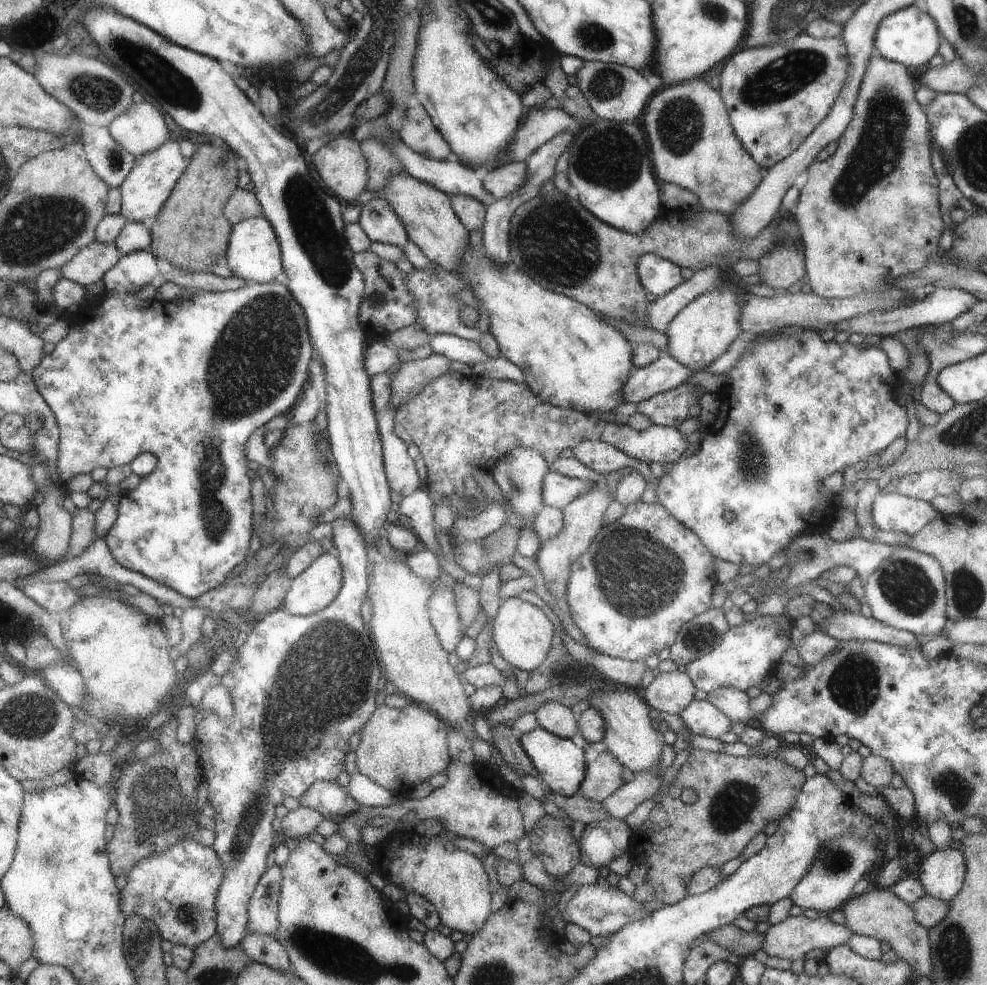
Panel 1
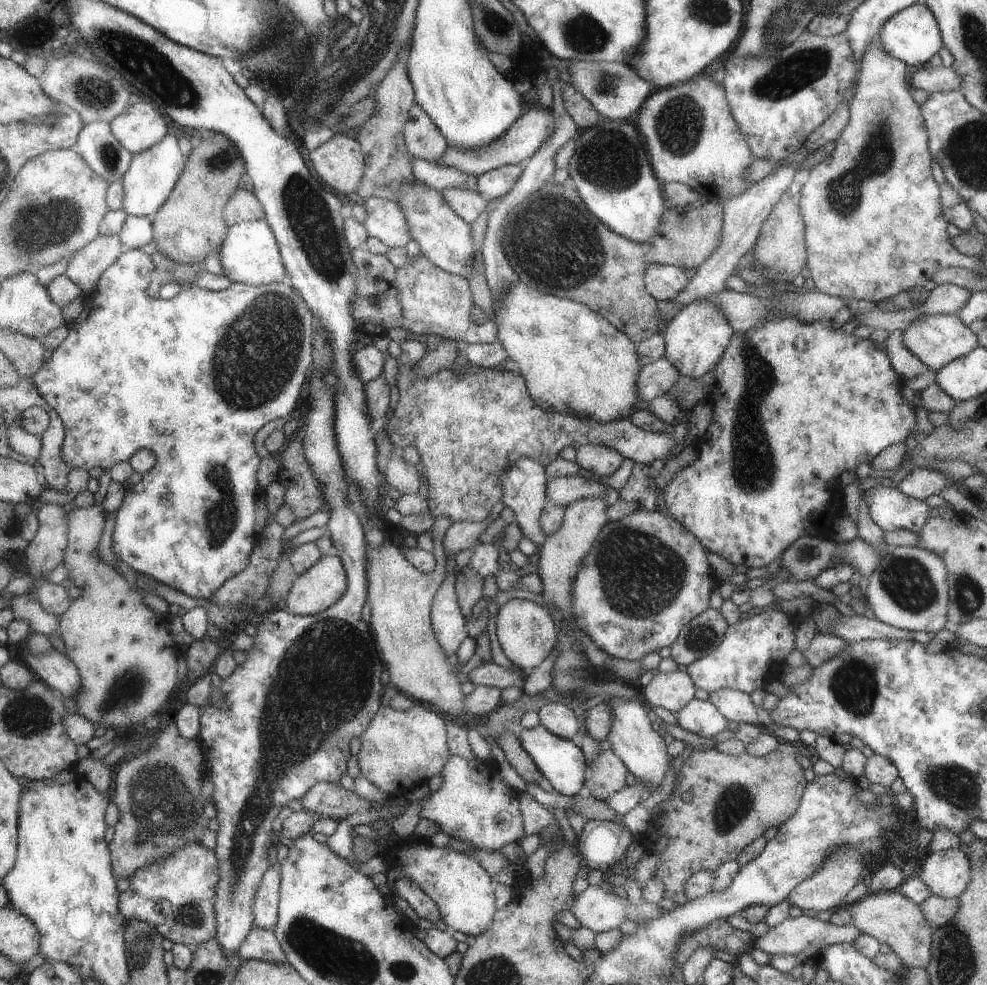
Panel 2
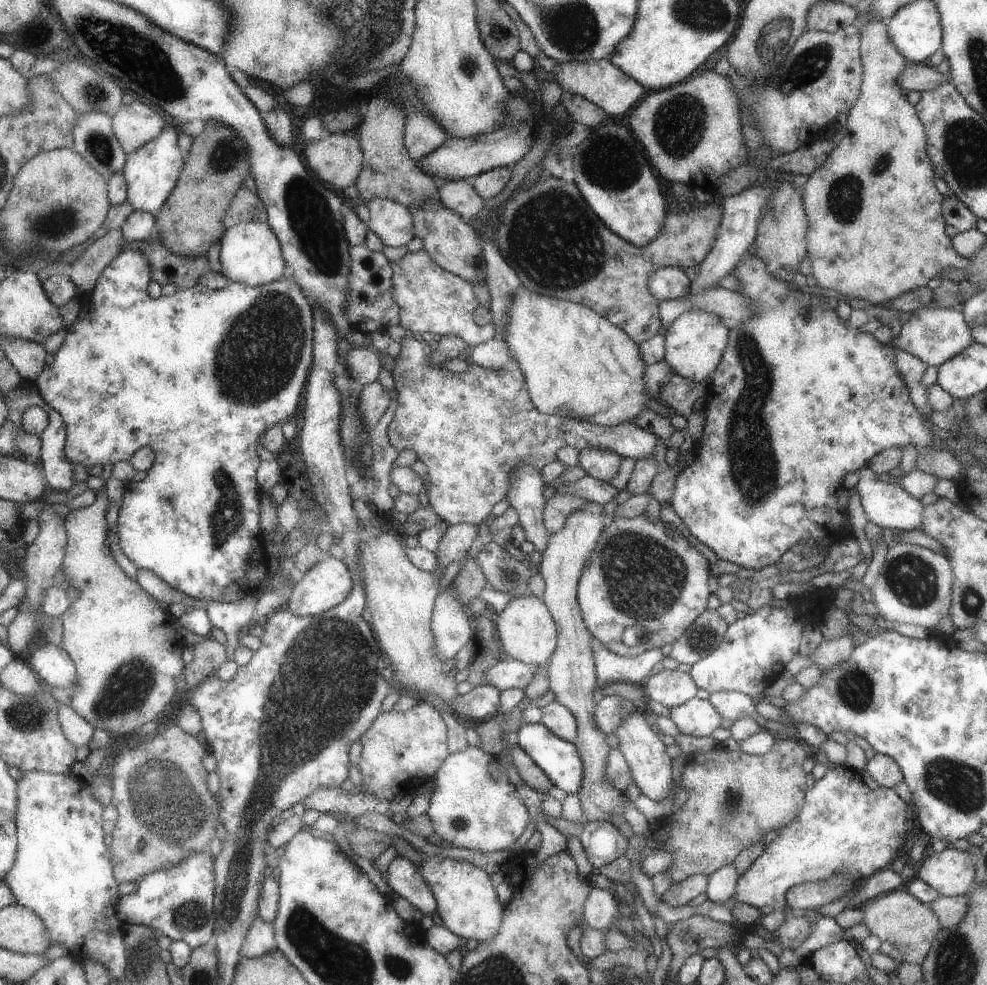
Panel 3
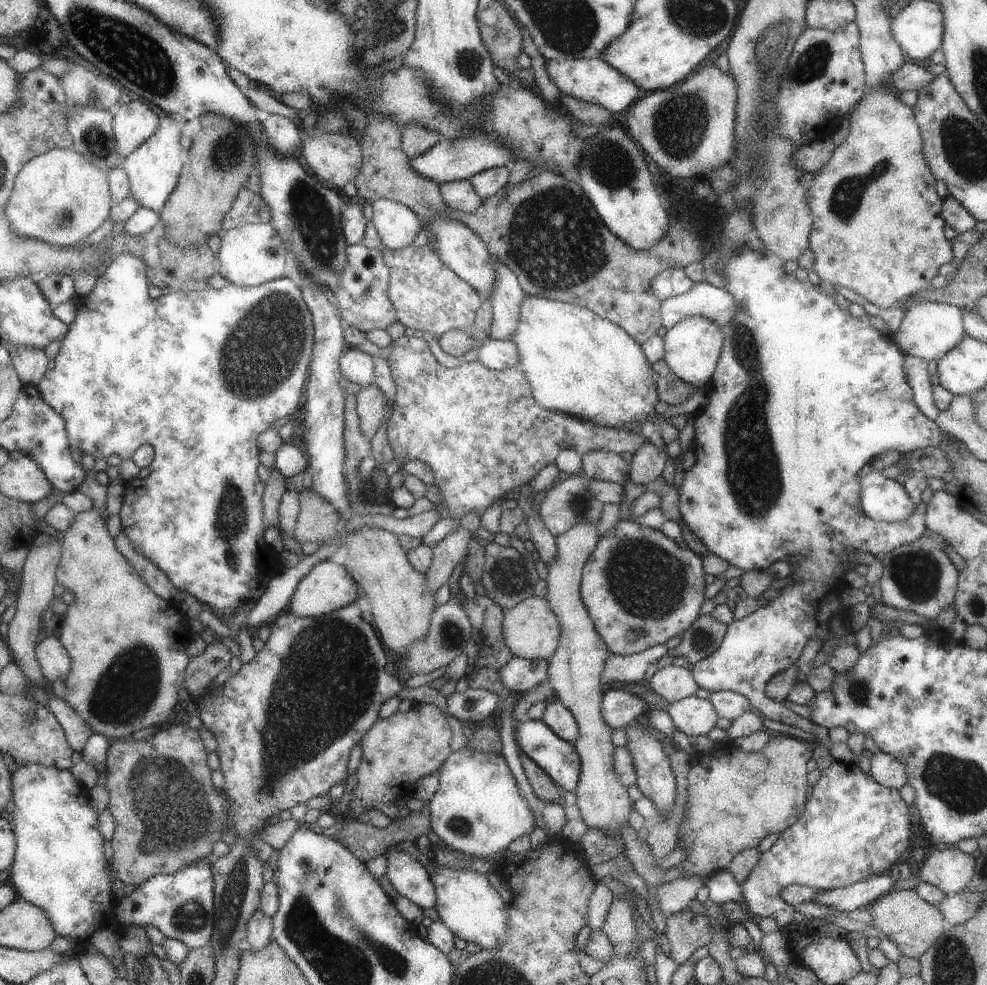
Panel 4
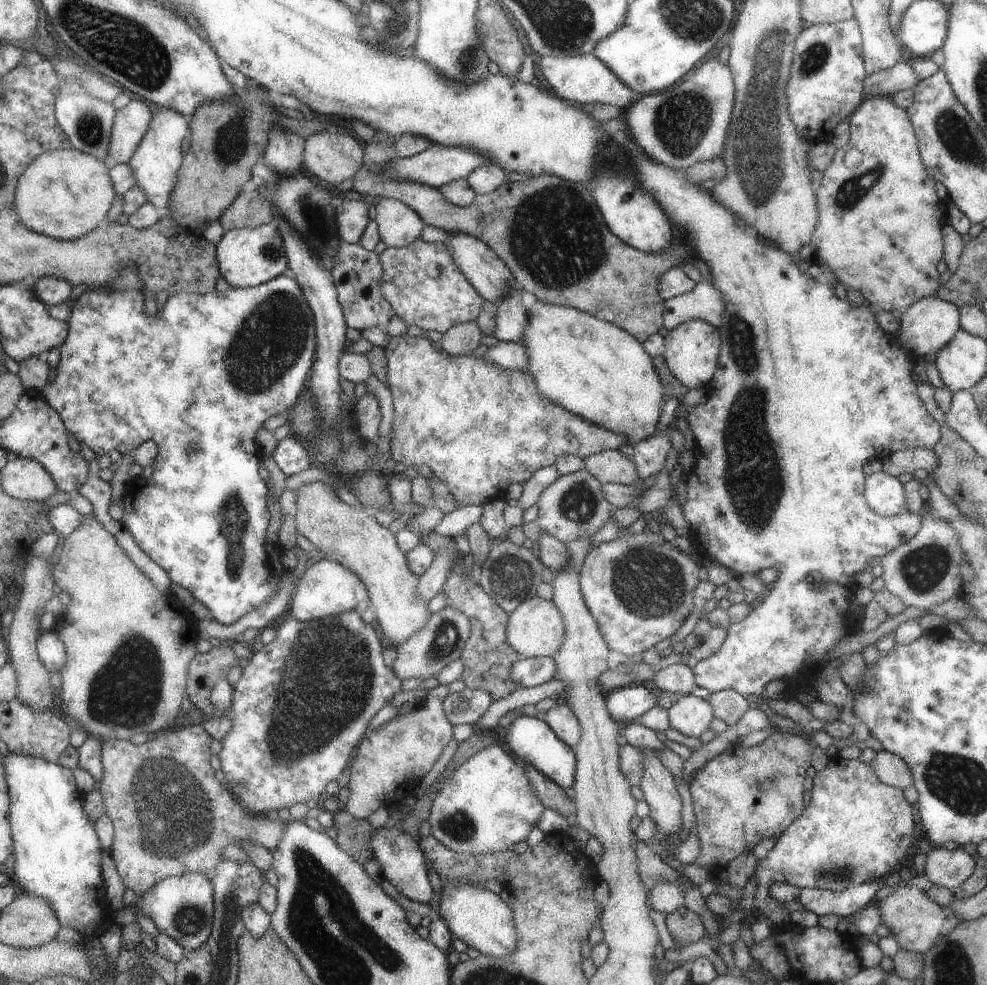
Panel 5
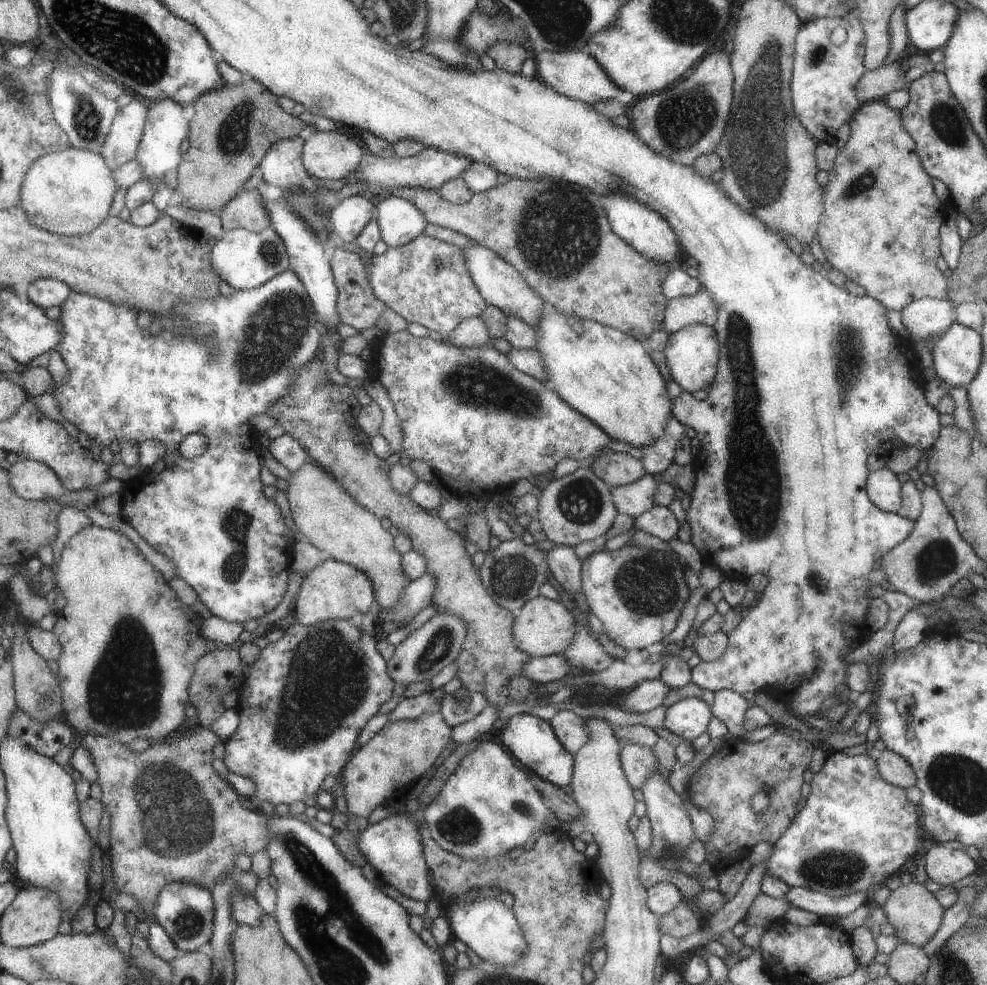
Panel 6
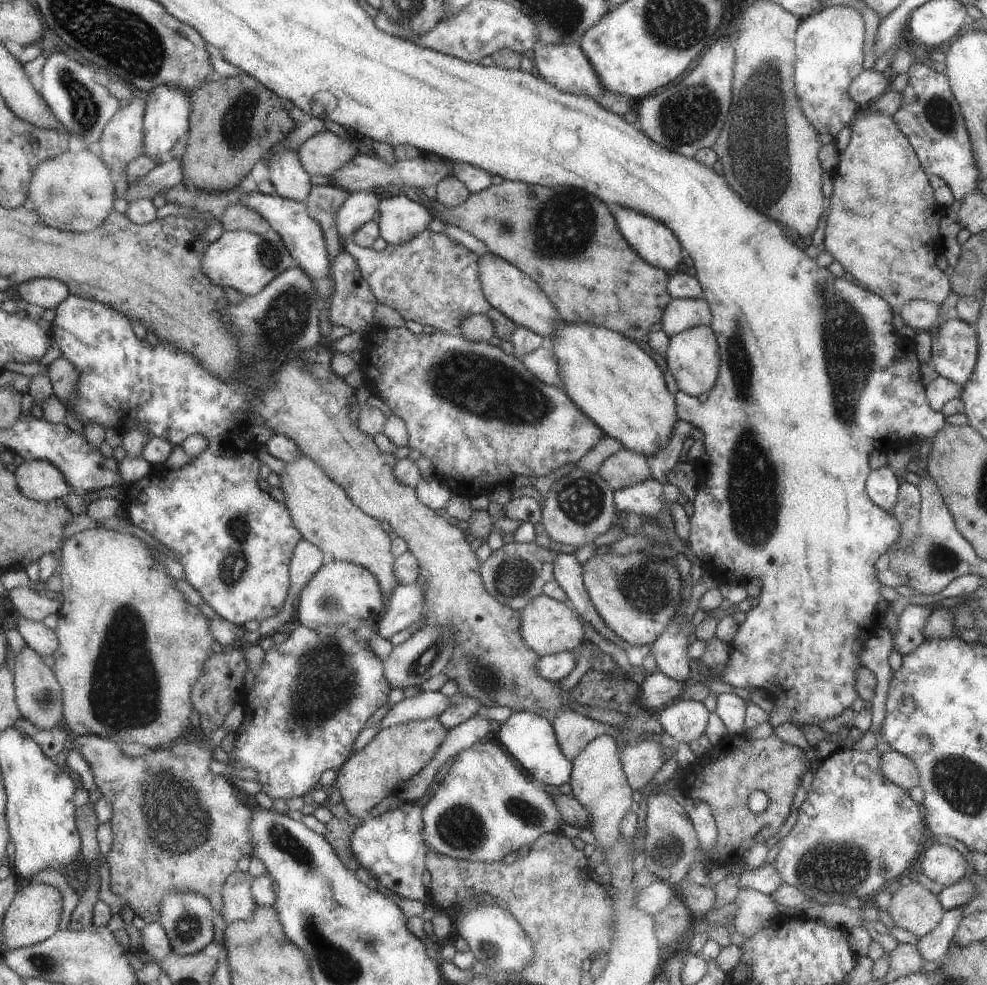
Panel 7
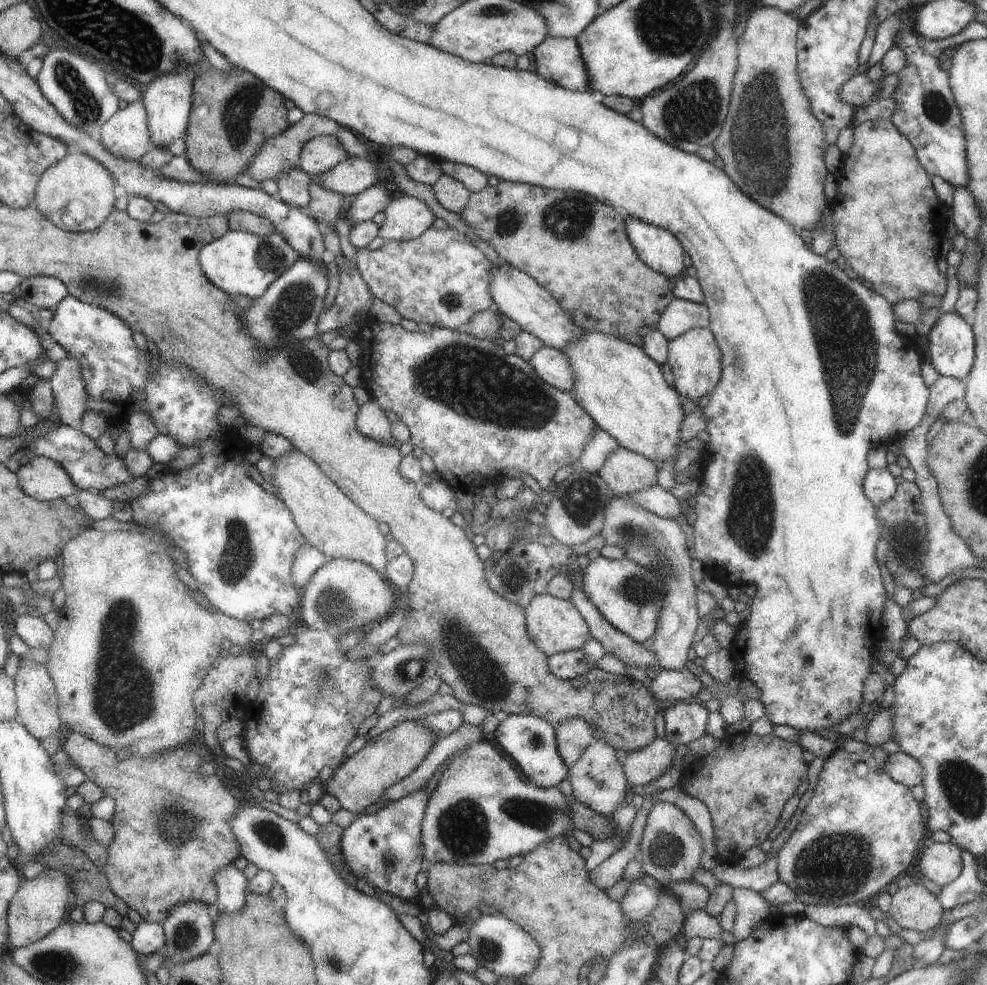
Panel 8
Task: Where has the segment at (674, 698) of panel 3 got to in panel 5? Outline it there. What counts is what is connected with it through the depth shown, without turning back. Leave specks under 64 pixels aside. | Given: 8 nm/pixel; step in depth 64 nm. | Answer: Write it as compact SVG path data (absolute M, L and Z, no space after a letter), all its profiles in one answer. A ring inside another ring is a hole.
M681 663L669 664L659 672L655 672L649 685L661 692L669 692L677 696L689 695L695 687L692 670Z

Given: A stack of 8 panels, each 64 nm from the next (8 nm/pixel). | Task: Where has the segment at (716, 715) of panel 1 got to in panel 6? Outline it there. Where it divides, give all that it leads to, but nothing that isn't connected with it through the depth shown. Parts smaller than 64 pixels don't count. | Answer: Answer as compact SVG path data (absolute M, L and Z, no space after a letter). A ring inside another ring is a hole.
M683 698L666 708L663 728L689 744L705 732L711 716L709 706L701 698Z

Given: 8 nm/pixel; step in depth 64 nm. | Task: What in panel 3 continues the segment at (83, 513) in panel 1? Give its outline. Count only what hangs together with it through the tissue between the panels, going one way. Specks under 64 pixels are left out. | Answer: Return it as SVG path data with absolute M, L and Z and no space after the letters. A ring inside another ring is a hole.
M105 489L98 492L97 500L89 508L72 510L66 518L66 554L59 574L62 584L73 586L78 598L62 614L62 647L68 652L77 667L77 684L70 692L70 706L79 716L91 722L96 730L105 730L110 736L129 734L147 722L157 722L171 702L175 690L184 686L183 644L177 640L175 626L167 622L167 609L161 609L161 602L150 596L137 580L131 580L119 566L107 542L107 508L109 498Z

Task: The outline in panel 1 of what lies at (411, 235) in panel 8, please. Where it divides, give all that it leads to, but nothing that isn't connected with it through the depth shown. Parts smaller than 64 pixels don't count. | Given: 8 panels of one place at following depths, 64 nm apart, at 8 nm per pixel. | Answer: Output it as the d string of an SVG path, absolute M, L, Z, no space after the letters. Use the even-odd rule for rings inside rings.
M375 196L361 206L358 220L361 228L369 235L372 242L387 243L405 248L409 244L409 234L403 220L394 212L393 206L382 196Z

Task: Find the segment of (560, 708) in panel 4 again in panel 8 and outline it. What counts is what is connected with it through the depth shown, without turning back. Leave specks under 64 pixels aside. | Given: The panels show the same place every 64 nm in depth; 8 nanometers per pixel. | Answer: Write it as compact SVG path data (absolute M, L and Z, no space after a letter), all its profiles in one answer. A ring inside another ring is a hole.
M565 718L554 726L557 752L565 766L571 766L594 741L593 732L595 728L581 718Z

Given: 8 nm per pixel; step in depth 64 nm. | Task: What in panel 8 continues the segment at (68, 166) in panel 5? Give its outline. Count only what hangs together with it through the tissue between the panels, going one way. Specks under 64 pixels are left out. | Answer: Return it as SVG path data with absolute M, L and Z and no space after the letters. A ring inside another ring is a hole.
M68 154L61 162L45 170L31 207L37 208L53 224L67 231L97 230L116 210L115 183L118 182L106 165L87 154Z

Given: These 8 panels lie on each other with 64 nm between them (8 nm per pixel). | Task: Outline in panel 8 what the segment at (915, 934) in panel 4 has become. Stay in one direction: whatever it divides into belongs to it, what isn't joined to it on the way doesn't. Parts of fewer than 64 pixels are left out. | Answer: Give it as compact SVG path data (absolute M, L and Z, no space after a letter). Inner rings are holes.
M912 883L898 888L890 897L887 914L903 929L925 932L941 920L944 910L937 897L923 885Z

